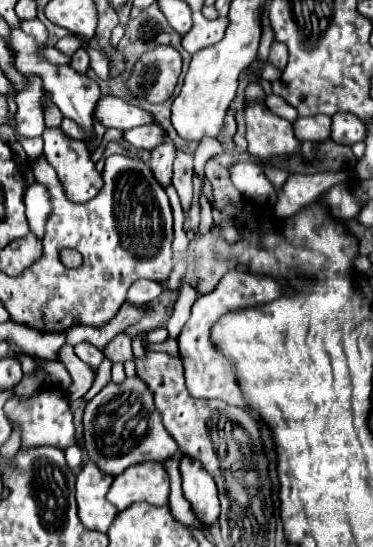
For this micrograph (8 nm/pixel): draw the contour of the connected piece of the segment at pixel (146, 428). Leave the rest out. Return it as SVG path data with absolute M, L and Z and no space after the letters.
M137 376L125 378L121 384L109 382L91 402L87 402L83 428L87 456L111 476L117 476L139 462L163 462L179 454L179 444L169 432L165 432L161 414L153 404L153 392Z

